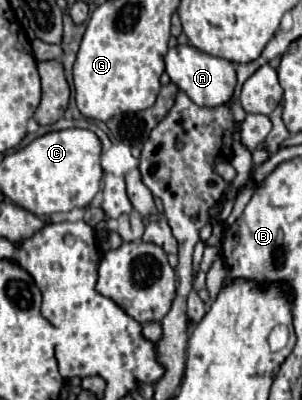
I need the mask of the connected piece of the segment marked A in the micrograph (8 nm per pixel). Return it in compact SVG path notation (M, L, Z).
M177 45L169 49L169 53L165 55L165 71L171 77L171 81L201 107L217 107L219 103L227 103L233 97L237 83L235 63L201 53L193 45Z

